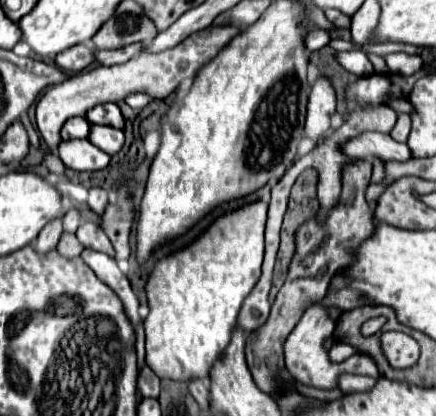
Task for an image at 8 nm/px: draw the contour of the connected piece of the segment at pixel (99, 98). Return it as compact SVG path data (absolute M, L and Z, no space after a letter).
M207 27L205 31L199 31L197 35L189 35L189 39L181 41L177 47L163 51L161 55L143 55L139 53L137 57L129 59L123 65L111 65L111 67L93 67L87 71L81 71L77 75L71 75L69 79L65 79L63 83L57 83L53 87L49 87L45 91L45 95L39 99L37 103L37 127L41 137L45 139L45 143L55 149L61 143L59 131L63 127L63 123L75 115L83 115L93 109L99 103L105 101L121 101L125 99L125 95L133 93L133 91L149 91L149 95L153 97L167 97L171 91L175 91L179 87L179 83L191 75L195 75L205 63L209 63L215 55L219 55L219 51L229 43L229 39L233 39L235 35L239 35L243 29L239 27Z

